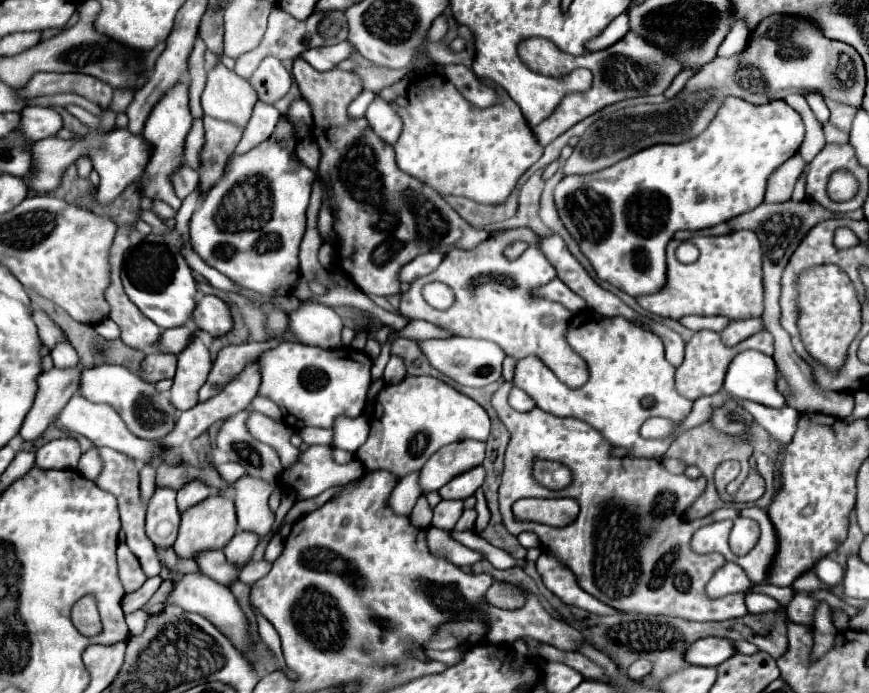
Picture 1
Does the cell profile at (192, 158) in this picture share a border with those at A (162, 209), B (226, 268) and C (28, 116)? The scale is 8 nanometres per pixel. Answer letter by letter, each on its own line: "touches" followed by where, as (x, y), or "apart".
A: apart
B: apart
C: apart

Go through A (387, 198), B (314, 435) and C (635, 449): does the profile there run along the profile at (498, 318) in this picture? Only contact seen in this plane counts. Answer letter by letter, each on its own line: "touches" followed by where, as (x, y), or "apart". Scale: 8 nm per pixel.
A: touches (464, 247)
B: apart
C: touches (573, 351)

